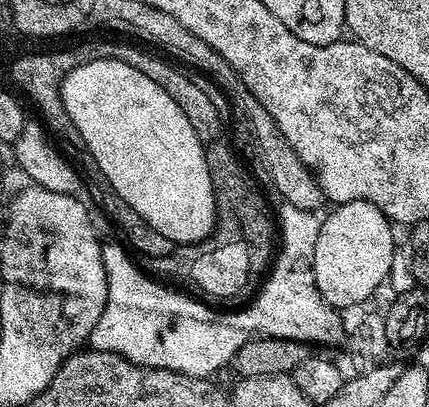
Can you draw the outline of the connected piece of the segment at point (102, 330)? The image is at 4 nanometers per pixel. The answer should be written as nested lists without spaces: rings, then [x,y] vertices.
[[[287,204],[281,205],[281,210],[278,210],[278,253],[275,255],[274,261],[270,266],[270,273],[268,279],[264,282],[264,287],[260,290],[260,295],[253,297],[251,301],[247,303],[243,308],[237,309],[240,310],[237,314],[215,314],[214,311],[211,310],[208,306],[203,306],[200,302],[195,302],[192,298],[187,298],[184,294],[175,294],[172,290],[167,290],[164,285],[159,281],[153,280],[147,273],[143,274],[142,271],[139,270],[138,267],[132,263],[133,255],[129,253],[127,249],[123,245],[119,246],[118,243],[112,242],[103,247],[104,251],[104,267],[106,268],[106,276],[108,280],[108,299],[106,300],[106,308],[102,312],[102,316],[98,320],[98,324],[94,328],[94,332],[92,333],[92,337],[90,339],[91,349],[94,350],[105,350],[106,352],[114,352],[115,354],[121,354],[126,360],[130,360],[134,364],[138,364],[139,366],[153,366],[154,368],[166,368],[167,370],[177,370],[178,372],[182,372],[183,374],[189,374],[190,376],[194,376],[195,378],[208,378],[212,376],[212,373],[215,370],[220,370],[224,365],[226,367],[233,361],[235,355],[239,352],[239,349],[242,348],[244,344],[248,341],[252,340],[257,336],[263,337],[282,337],[286,340],[294,340],[298,342],[303,342],[305,344],[312,344],[312,342],[317,342],[320,346],[332,346],[336,341],[339,340],[340,337],[342,339],[346,334],[346,326],[344,328],[343,324],[340,323],[340,318],[338,315],[337,307],[330,305],[326,301],[325,295],[322,293],[319,286],[316,284],[316,273],[312,270],[312,265],[314,264],[314,260],[316,259],[316,245],[318,244],[318,232],[320,231],[321,219],[317,217],[315,213],[311,210],[303,210],[302,208],[296,208],[294,206],[290,206]]]

